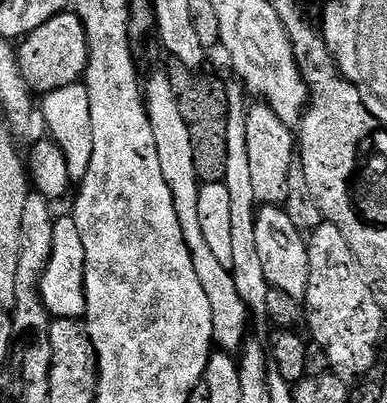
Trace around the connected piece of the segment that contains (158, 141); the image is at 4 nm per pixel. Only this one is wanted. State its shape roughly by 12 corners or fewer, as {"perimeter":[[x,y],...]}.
{"perimeter":[[164,70],[145,108],[199,285],[213,342],[240,352],[251,317],[232,270],[199,225],[195,145]]}

